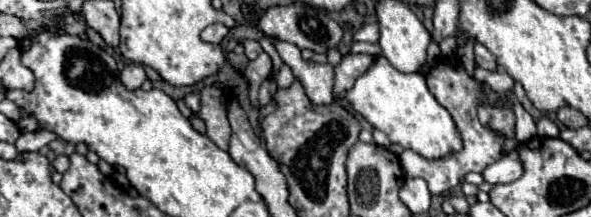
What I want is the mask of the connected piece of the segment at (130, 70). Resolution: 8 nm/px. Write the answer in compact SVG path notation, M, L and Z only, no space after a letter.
M127 63L125 69L121 71L121 81L127 89L139 89L145 79L147 79L147 75L145 75L143 67L137 63Z

